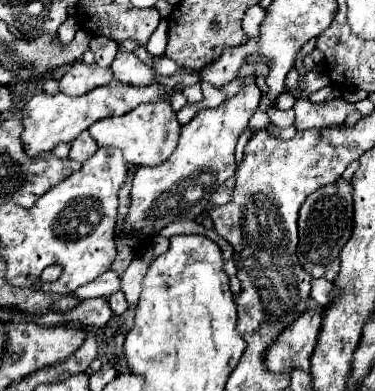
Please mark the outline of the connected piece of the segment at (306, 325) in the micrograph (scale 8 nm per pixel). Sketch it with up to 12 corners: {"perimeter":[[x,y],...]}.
{"perimeter":[[323,306],[307,310],[265,352],[269,370],[309,370]]}

